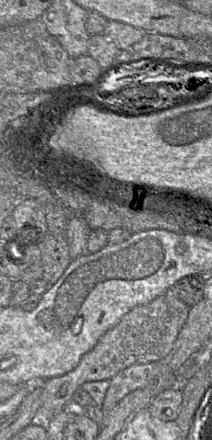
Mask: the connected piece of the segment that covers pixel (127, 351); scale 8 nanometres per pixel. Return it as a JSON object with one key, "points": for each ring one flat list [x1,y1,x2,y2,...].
{"points":[[168,289,151,302,135,306,81,357,73,370,42,382,41,407,47,410,62,410,67,406,73,406,72,396,83,383,110,380,118,372,133,364,145,364,163,359,171,351,187,319,188,311,189,307]]}

